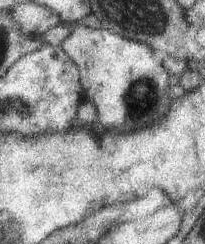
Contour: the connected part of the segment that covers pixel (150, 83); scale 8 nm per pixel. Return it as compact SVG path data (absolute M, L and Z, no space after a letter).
M82 22L76 24L73 35L64 43L65 51L81 66L82 81L87 89L87 95L97 103L99 117L109 131L139 131L143 127L151 127L165 119L171 113L171 73L165 69L162 61L156 58L151 45L141 43L113 33L107 28L93 29Z

